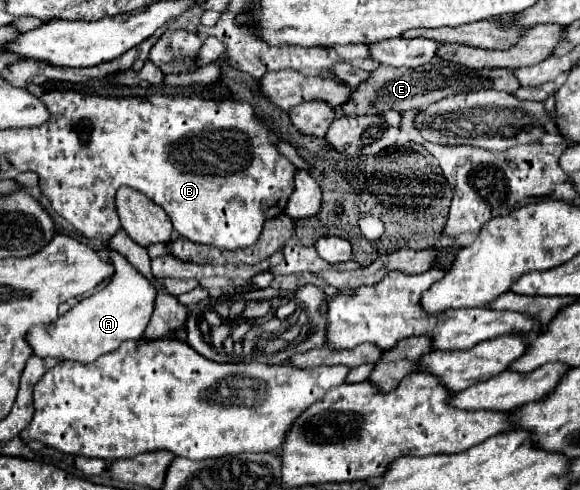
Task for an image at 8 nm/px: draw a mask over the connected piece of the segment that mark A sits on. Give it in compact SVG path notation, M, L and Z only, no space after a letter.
M111 250L115 276L101 290L83 298L69 312L59 316L51 324L31 326L27 332L27 344L39 358L59 358L59 360L77 360L83 364L95 362L99 356L119 348L123 340L137 340L143 336L155 300L153 284L139 274L125 256Z

